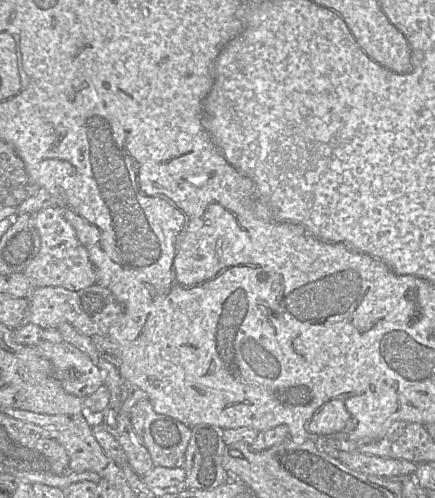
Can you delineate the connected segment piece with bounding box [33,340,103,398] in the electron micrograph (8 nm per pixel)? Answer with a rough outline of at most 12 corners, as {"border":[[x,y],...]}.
{"border":[[42,340],[33,346],[53,377],[86,398],[103,374],[74,345]]}

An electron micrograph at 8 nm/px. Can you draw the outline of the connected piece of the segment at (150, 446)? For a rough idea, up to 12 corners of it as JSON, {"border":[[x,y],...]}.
{"border":[[131,409],[132,427],[154,466],[182,465],[191,429],[154,411]]}

